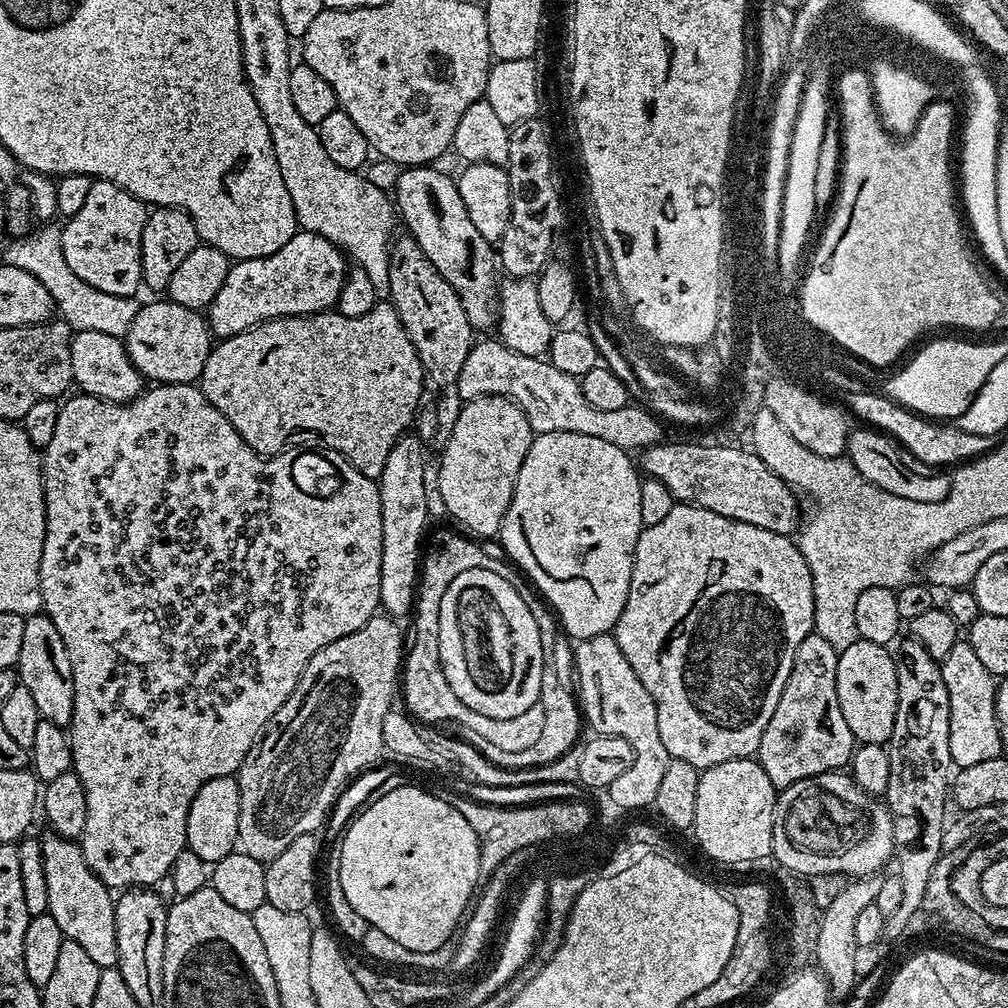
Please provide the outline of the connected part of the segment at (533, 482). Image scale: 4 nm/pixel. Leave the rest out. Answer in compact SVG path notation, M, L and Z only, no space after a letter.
M554 432L554 433L539 433L533 439L532 445L530 446L530 450L526 454L526 458L522 462L522 470L518 470L518 482L514 482L514 494L510 498L510 506L506 510L506 514L504 515L504 521L502 522L502 526L500 527L498 533L498 540L501 540L504 543L504 548L508 551L508 556L513 560L514 563L517 564L518 567L521 568L522 571L525 572L527 579L531 581L534 585L537 592L540 593L541 597L550 605L553 613L558 617L558 624L561 629L564 628L569 632L570 635L573 636L573 641L579 642L581 640L585 640L586 638L594 638L595 636L606 636L609 635L615 629L616 623L618 622L618 618L622 614L622 610L626 606L626 594L630 590L630 574L632 573L632 559L634 558L634 550L636 549L636 543L638 542L638 538L640 537L640 533L644 531L645 525L642 520L641 515L641 493L640 483L642 481L641 473L638 471L636 473L636 468L632 465L633 458L627 451L619 448L616 445L612 445L610 442L602 441L600 438L590 437L586 434L580 433L568 433L568 432Z

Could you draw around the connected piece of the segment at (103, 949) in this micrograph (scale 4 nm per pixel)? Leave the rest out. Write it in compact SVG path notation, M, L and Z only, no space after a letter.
M56 833L41 839L43 869L46 873L47 913L54 918L65 939L77 942L102 968L117 965L117 928L114 922L115 901L111 891L89 868L85 854L77 841Z

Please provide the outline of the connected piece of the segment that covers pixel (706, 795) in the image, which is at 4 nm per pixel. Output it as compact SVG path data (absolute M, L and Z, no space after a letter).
M759 759L731 760L701 771L698 782L698 807L694 810L692 828L700 848L720 864L752 864L755 860L769 859L774 842L774 810L778 789L770 782Z

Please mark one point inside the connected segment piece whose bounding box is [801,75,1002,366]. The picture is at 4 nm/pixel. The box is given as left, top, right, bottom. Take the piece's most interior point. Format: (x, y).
(903, 269)

